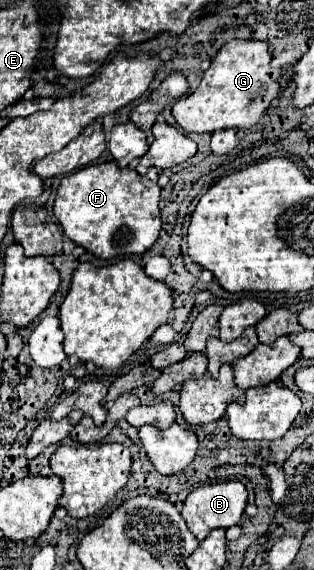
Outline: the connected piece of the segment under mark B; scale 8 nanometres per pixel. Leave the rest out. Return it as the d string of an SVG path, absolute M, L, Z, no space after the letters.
M226 480L226 482L218 482L218 484L200 486L200 488L192 490L188 494L188 498L184 500L182 518L186 520L190 532L198 540L204 540L214 528L230 528L230 526L238 524L244 514L244 508L246 508L246 500L248 500L246 486L238 480Z

